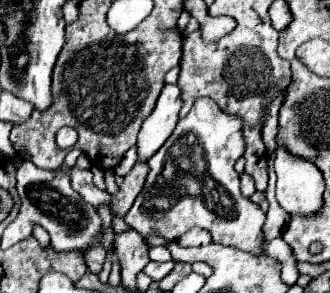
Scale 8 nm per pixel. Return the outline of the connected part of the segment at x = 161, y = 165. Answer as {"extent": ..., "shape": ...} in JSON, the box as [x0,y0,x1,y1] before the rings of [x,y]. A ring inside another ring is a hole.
{"extent":[124,98,266,254],"shape":[[[198,98],[190,110],[190,114],[184,120],[178,120],[172,136],[162,144],[162,148],[148,160],[150,174],[146,178],[144,190],[138,194],[136,202],[128,210],[124,222],[138,230],[144,238],[148,238],[152,232],[158,232],[168,242],[178,240],[186,230],[198,226],[204,230],[210,230],[214,242],[224,242],[228,246],[236,246],[240,250],[252,252],[252,254],[264,254],[264,218],[266,212],[252,202],[250,198],[244,198],[240,192],[240,174],[234,169],[236,160],[244,154],[246,140],[244,140],[244,120],[236,114],[222,112],[212,98]]]}

